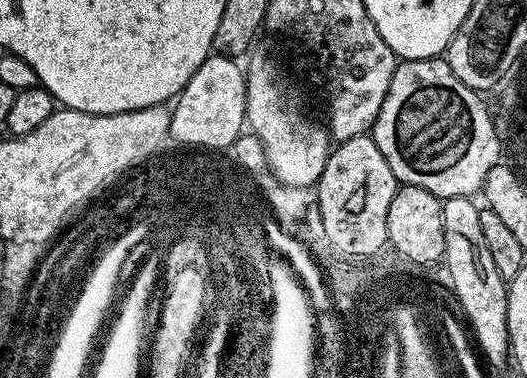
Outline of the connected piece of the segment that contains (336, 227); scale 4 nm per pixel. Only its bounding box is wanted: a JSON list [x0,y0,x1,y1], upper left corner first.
[317,134,399,257]

